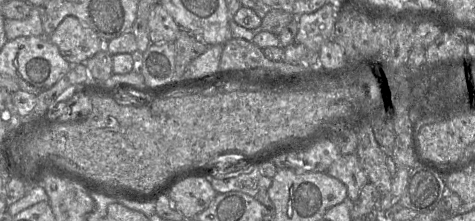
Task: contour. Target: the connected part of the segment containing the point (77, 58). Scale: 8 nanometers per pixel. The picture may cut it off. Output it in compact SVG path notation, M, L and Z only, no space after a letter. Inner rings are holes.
M73 16L62 20L49 36L49 41L58 47L61 55L71 65L85 63L104 47L104 41Z

